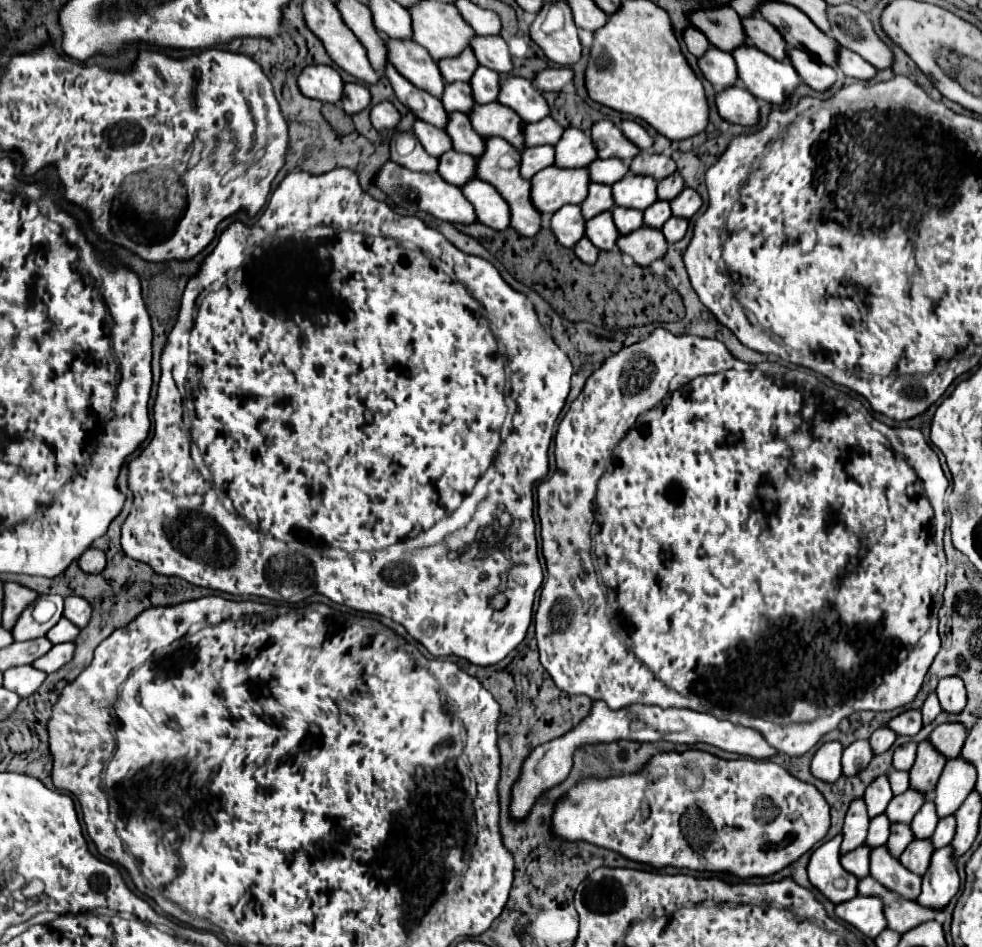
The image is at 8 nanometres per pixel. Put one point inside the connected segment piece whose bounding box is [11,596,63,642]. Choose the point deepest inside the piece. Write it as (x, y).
(26, 628)

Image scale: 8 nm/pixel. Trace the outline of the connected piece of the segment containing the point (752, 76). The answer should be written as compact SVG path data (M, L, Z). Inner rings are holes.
M749 42L731 52L737 64L741 86L745 86L755 98L771 104L783 104L783 100L799 86L799 76L791 62L779 62Z

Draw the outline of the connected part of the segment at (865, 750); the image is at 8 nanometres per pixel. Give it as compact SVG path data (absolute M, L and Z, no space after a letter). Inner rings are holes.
M857 740L851 746L847 746L843 750L843 758L841 758L841 768L843 768L843 776L855 776L859 774L859 770L865 770L869 766L873 758L871 746L867 740Z

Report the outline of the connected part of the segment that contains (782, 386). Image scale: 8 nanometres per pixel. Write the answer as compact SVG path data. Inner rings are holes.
M657 328L645 340L633 346L627 346L621 352L607 358L605 364L589 376L583 392L571 402L565 418L559 424L559 430L555 436L555 474L551 478L545 478L537 486L537 504L539 504L537 512L541 520L541 540L543 540L541 550L547 562L549 576L541 590L539 610L535 612L535 638L539 644L543 668L551 674L557 688L567 694L585 694L593 700L605 698L607 706L611 706L613 710L619 710L629 704L655 704L661 708L689 708L689 710L699 710L699 712L709 712L715 708L713 712L717 714L717 718L723 718L735 724L745 724L751 728L759 728L759 732L777 752L783 752L787 756L801 756L809 752L823 734L835 730L839 722L851 716L853 712L859 712L859 710L885 712L885 710L907 706L915 700L923 684L923 678L941 647L938 611L943 604L943 592L947 582L947 561L945 552L943 552L943 536L950 523L943 498L949 482L943 474L937 454L931 450L931 446L927 444L927 440L923 438L919 430L889 428L875 418L869 418L869 422L873 424L871 426L865 414L859 412L863 410L863 406L857 400L853 400L847 394L841 394L833 386L827 386L813 372L805 372L799 368L789 370L777 364L767 364L767 368L771 370L759 370L759 368L747 370L750 367L741 360L735 360L727 352L723 342L719 340L695 338L695 336L673 336L665 328ZM919 480L923 482L927 496L923 494L923 486ZM591 538L595 544L597 570L603 580L607 600L601 590L604 587L598 582L591 559ZM607 604L609 604L611 624L605 616ZM925 624L927 626L937 624L937 634L923 634ZM837 642L845 642L853 646L857 652L853 654L845 652L841 654L837 662L833 662L831 648ZM851 660L861 660L861 662L859 666L855 666ZM797 700L805 700L813 706L815 718L811 722L789 722L789 712Z

